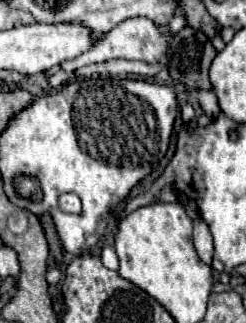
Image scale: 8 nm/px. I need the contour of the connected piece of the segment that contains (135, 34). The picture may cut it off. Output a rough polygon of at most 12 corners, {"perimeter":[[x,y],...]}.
{"perimeter":[[125,19],[81,53],[65,71],[107,59],[157,63],[167,27]]}

